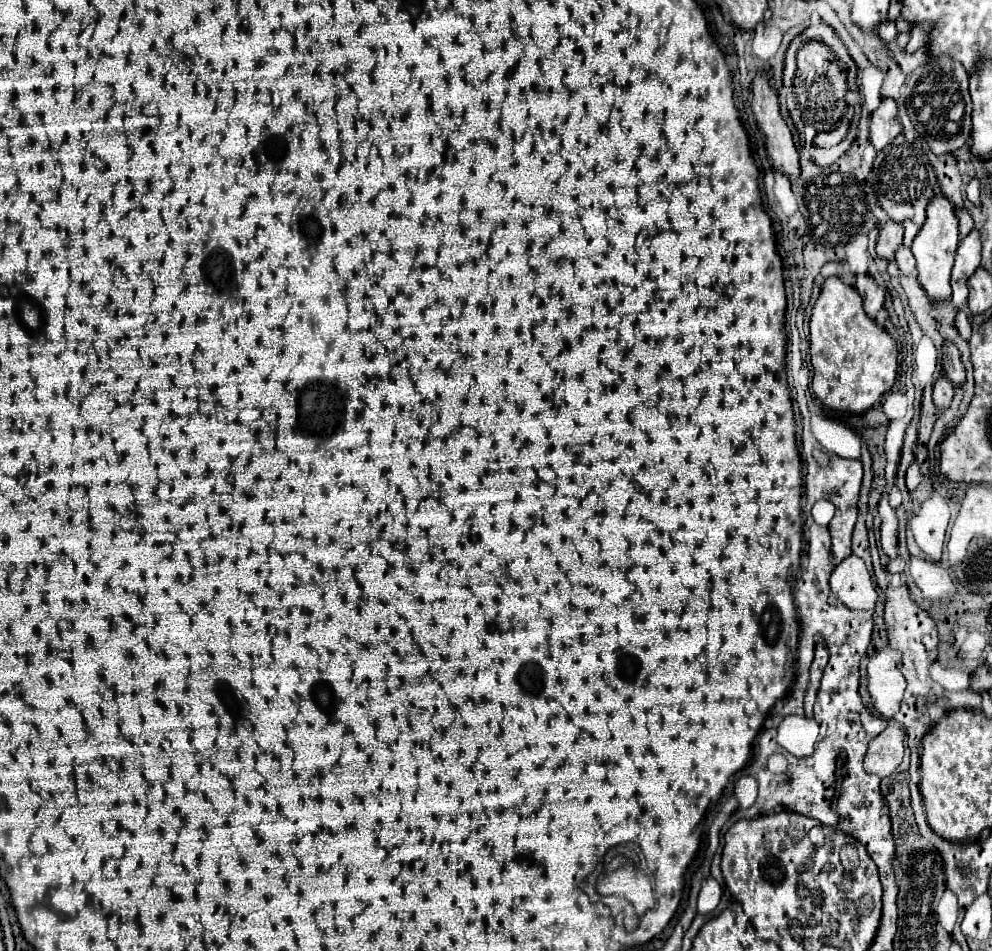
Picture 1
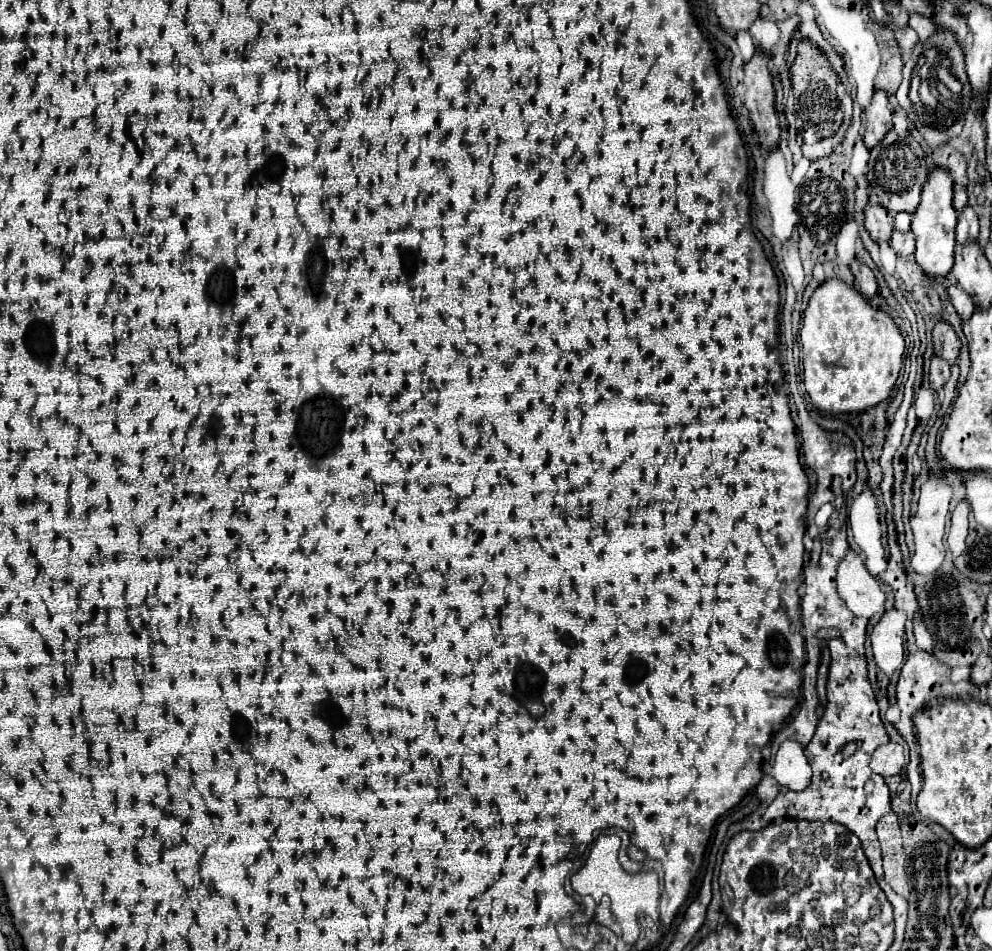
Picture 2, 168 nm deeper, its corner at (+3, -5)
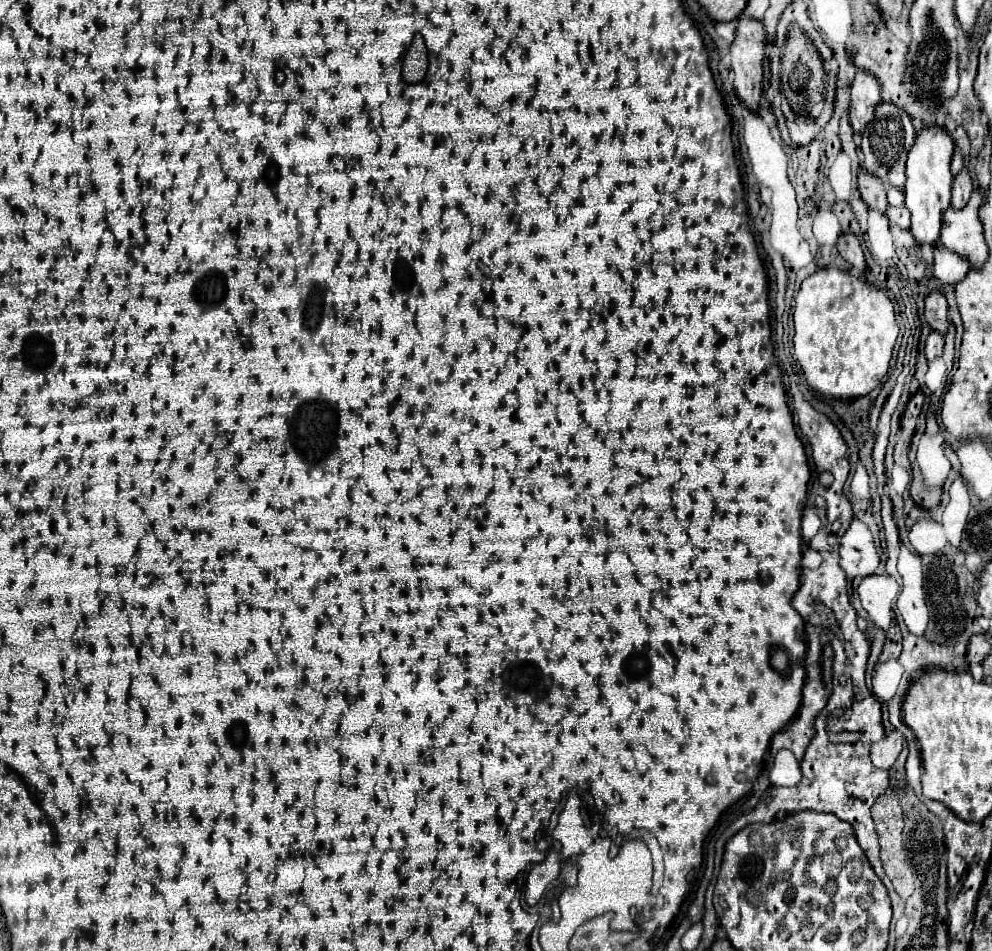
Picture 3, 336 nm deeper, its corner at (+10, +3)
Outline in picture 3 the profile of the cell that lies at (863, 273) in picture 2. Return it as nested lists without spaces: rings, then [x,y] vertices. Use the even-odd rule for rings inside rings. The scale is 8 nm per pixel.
[[[842,232],[836,246],[838,246],[840,256],[842,256],[846,262],[850,262],[856,270],[862,272],[862,270],[866,268],[864,252],[862,252],[862,248],[860,248],[860,242],[858,242],[856,234],[852,234],[852,232]]]

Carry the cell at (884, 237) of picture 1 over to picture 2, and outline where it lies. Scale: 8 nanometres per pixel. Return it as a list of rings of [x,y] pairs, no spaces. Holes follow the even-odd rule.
[[[879,204],[865,206],[865,228],[873,242],[889,242],[893,232],[893,216]]]

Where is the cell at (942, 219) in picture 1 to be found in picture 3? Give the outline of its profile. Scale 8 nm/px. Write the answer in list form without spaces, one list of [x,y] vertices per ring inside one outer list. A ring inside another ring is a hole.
[[[922,126],[916,132],[914,144],[908,152],[908,168],[906,168],[906,208],[912,214],[912,234],[920,244],[936,244],[940,236],[940,220],[942,212],[950,206],[950,194],[952,194],[952,174],[950,174],[950,162],[954,152],[954,140],[948,130],[942,126]]]

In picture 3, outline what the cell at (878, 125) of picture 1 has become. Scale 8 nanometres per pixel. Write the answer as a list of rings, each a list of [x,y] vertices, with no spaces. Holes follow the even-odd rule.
[[[858,70],[850,92],[850,124],[854,132],[860,132],[874,118],[874,110],[880,104],[880,84],[870,72]]]

